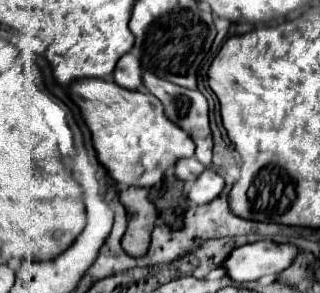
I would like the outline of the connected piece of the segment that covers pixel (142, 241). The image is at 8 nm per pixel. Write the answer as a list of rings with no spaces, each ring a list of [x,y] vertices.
[[[128,187],[128,189],[120,191],[120,201],[130,215],[128,229],[122,237],[122,247],[126,253],[140,257],[142,253],[148,251],[150,233],[152,233],[154,221],[158,219],[158,211],[152,205],[152,201],[148,199],[146,189]]]

